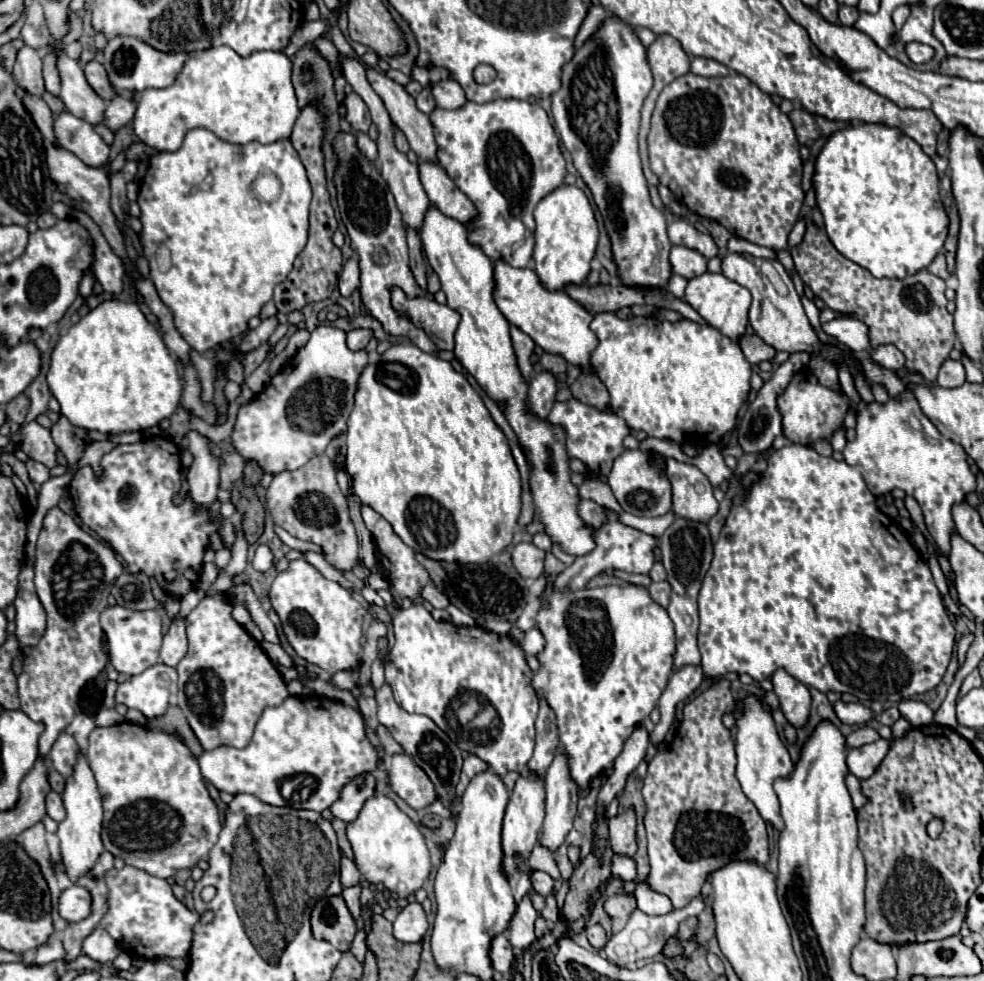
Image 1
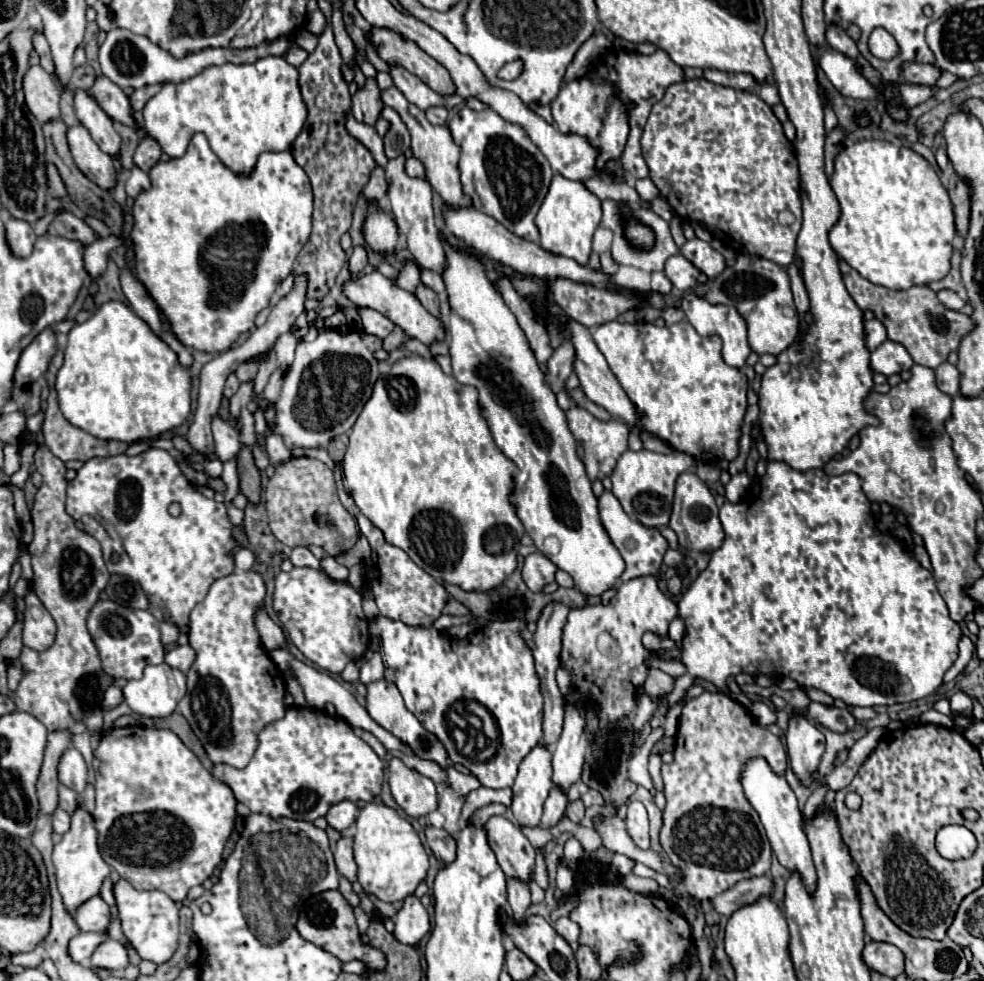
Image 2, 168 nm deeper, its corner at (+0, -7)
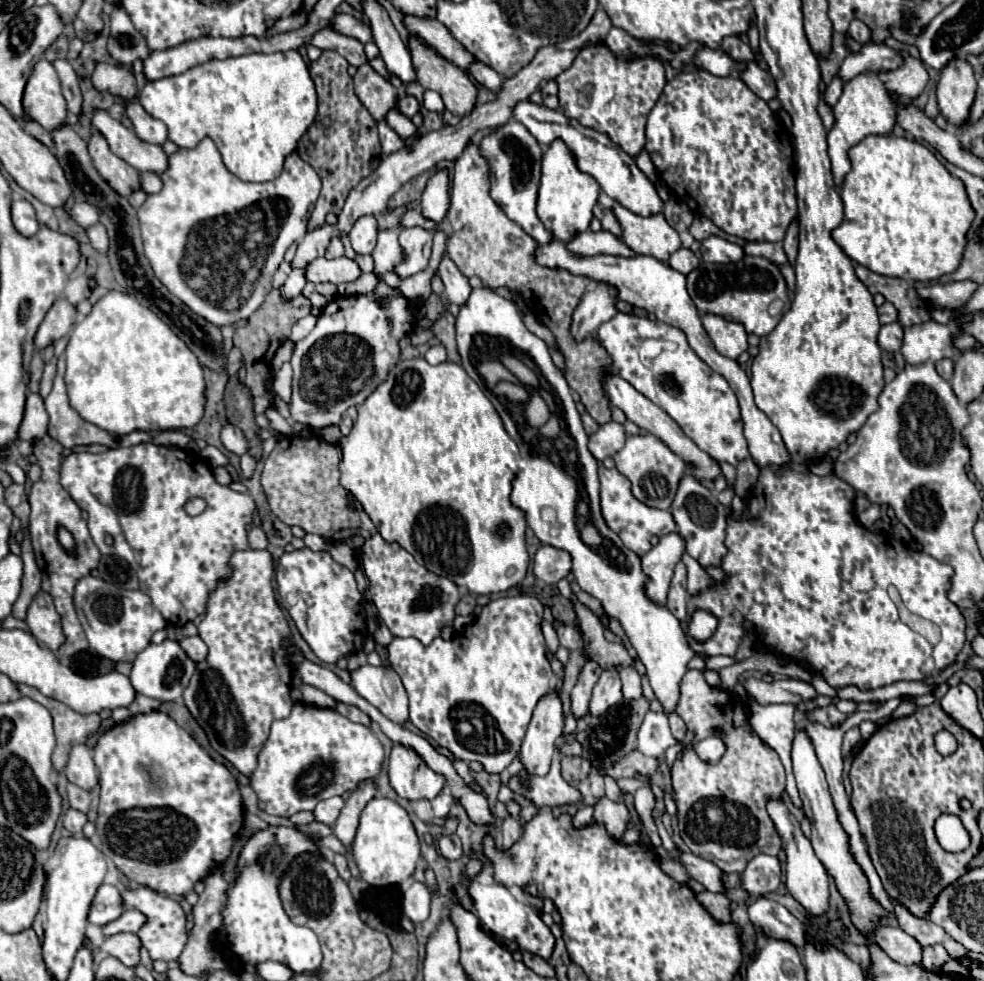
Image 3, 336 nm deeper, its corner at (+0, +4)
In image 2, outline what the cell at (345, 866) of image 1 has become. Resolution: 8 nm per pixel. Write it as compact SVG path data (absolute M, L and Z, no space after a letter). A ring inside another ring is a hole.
M341 837L335 845L335 865L339 875L343 875L345 879L349 879L351 883L357 881L357 863L353 859L353 841L349 837Z

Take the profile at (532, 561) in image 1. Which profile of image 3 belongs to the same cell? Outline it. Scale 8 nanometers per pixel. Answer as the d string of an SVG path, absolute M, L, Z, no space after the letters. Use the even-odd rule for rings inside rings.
M541 546L533 560L533 574L547 582L557 584L561 578L565 578L571 572L571 556L565 550L553 548L553 546Z

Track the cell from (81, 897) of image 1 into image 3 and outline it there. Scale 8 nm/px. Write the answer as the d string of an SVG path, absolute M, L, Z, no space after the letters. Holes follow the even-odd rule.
M101 884L95 894L95 900L91 904L89 922L95 926L105 926L105 924L117 920L123 914L123 910L125 910L125 906L121 900L121 890L111 884Z

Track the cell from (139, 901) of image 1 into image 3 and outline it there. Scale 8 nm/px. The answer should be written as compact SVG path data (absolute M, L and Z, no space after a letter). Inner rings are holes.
M139 886L135 890L123 890L123 900L125 900L125 908L137 908L147 916L147 924L137 934L139 934L143 946L147 948L151 960L163 960L163 962L177 960L187 944L185 912L181 908L181 904L175 902L173 898L159 896L155 890L143 888L143 886Z

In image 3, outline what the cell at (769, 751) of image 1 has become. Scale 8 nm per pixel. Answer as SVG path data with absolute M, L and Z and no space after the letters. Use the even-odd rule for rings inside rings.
M771 800L767 804L767 812L773 818L777 832L783 838L785 844L785 852L787 852L787 888L789 894L811 914L811 916L825 916L829 912L829 876L827 870L823 868L823 864L819 862L819 858L813 852L811 842L803 836L799 824L795 822L795 818L787 812L787 806L783 800Z

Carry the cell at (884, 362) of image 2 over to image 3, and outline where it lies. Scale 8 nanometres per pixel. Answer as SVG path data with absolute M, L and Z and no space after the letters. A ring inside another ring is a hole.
M899 322L883 324L879 330L879 346L885 352L899 352L903 340L903 326Z

